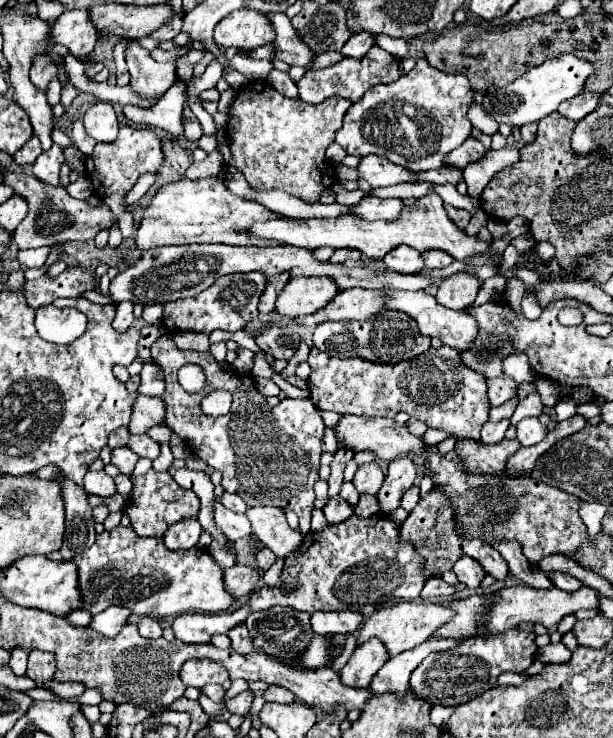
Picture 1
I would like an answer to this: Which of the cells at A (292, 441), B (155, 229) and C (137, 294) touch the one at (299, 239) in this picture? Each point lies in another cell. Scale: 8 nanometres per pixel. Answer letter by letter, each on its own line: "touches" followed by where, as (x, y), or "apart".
A: apart
B: touches (260, 238)
C: touches (295, 246)

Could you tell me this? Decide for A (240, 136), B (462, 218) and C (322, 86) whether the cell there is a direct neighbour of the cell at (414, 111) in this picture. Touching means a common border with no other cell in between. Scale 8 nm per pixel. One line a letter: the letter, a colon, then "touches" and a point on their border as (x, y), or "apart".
A: touches (341, 121)
B: apart
C: touches (374, 86)

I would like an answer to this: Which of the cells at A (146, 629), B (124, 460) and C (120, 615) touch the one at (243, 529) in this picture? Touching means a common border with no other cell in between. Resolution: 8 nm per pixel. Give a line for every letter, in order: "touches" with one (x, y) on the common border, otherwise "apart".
A: apart
B: apart
C: apart

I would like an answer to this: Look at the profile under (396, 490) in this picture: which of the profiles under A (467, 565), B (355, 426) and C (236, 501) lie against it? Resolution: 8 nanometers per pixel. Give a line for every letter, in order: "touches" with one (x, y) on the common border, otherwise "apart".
A: apart
B: touches (400, 456)
C: apart

